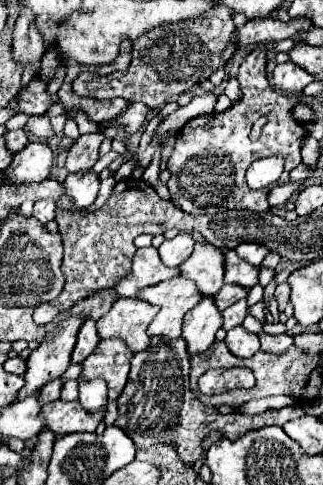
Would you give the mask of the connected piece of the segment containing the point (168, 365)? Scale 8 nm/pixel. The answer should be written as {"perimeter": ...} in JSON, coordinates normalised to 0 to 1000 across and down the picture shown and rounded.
{"perimeter":[[[467,695],[467,711],[418,728],[406,740],[406,769],[375,810],[368,827],[368,860],[356,876],[368,876],[424,922],[461,922],[461,901],[480,901],[492,913],[523,913],[548,922],[548,934],[567,955],[604,955],[622,942],[622,905],[659,889],[684,885],[690,897],[709,905],[734,905],[759,889],[808,885],[827,876],[882,876],[889,868],[938,860],[932,835],[901,835],[876,843],[827,843],[802,856],[759,856],[759,852],[715,852],[684,856],[672,843],[635,839],[598,819],[585,802],[585,728],[579,707],[567,695],[511,699],[511,695]]]}

